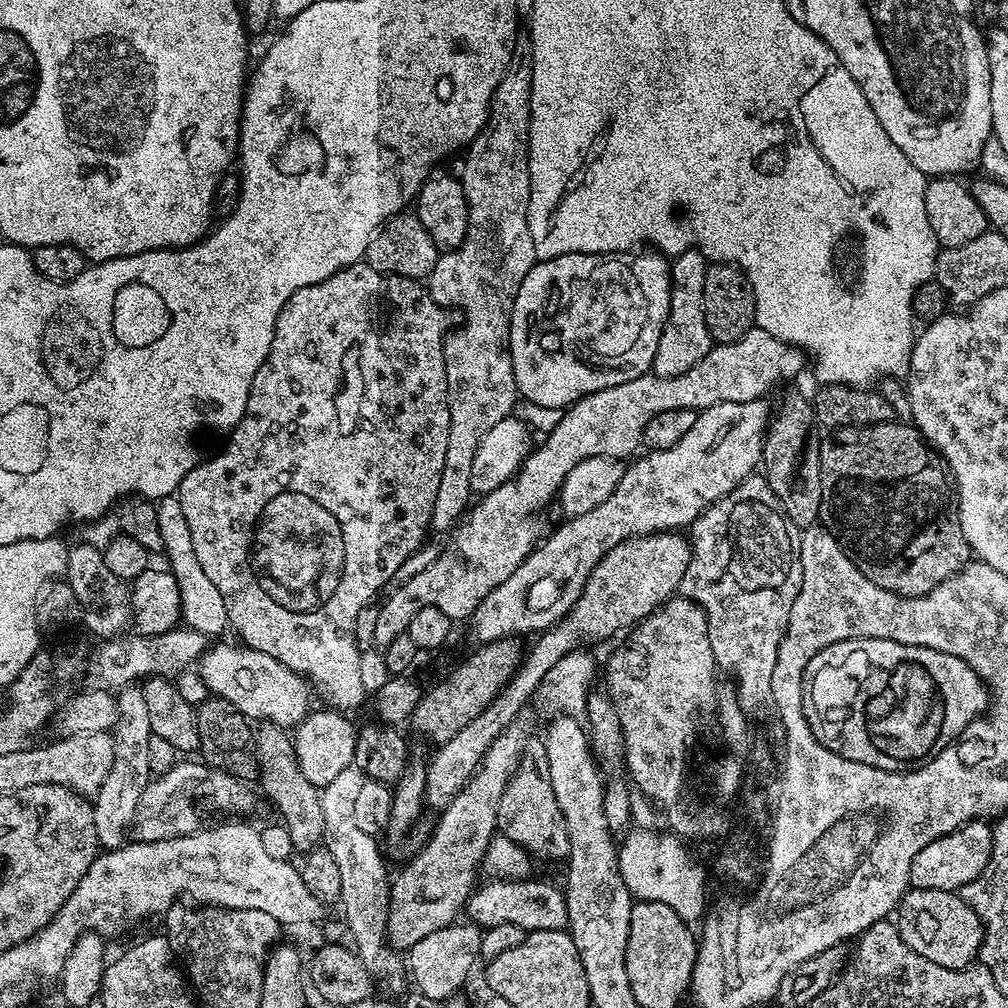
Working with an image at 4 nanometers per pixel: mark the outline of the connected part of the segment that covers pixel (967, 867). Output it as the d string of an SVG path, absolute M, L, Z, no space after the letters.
M983 819L972 820L949 836L922 846L922 850L918 850L918 854L912 859L909 885L926 890L956 892L962 886L974 882L982 874L982 870L986 870L986 862L992 853L992 829L993 825Z

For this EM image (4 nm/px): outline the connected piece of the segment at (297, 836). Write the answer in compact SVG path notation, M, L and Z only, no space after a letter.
M261 723L255 731L256 752L258 754L258 784L263 792L276 804L281 814L282 823L290 833L290 840L295 851L305 853L317 847L323 839L322 804L320 791L312 782L306 781L298 766L296 748L292 736L277 724Z

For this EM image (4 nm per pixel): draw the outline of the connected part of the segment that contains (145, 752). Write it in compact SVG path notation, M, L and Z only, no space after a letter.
M129 686L120 689L116 696L116 726L110 735L114 742L114 762L110 766L110 774L106 774L106 782L102 782L100 789L95 792L92 806L94 830L98 830L100 847L104 850L124 847L136 819L142 790L146 790L148 781L154 776L154 771L152 772L154 737L143 687Z

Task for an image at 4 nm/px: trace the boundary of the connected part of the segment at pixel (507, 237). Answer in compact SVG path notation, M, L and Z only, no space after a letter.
M520 38L515 41L512 57L508 63L508 68L502 74L502 78L498 82L498 86L494 90L492 95L492 102L488 106L488 121L484 124L484 129L476 135L475 140L472 141L470 147L467 149L466 155L468 157L464 160L464 169L458 172L458 179L460 185L464 187L464 193L466 194L466 202L468 203L468 229L466 230L466 238L460 243L458 248L454 248L445 251L443 254L437 255L436 265L434 270L426 278L426 287L429 294L434 298L434 302L438 302L441 308L445 310L453 310L452 308L457 308L458 311L464 315L464 321L461 322L460 328L453 327L451 331L447 333L444 337L444 361L446 362L446 382L448 383L448 409L450 410L450 438L448 439L448 445L446 446L446 462L442 466L442 478L438 482L438 498L434 498L434 510L432 511L432 523L430 525L431 531L444 532L447 533L449 529L455 527L457 522L465 515L466 509L469 507L470 501L473 499L474 493L472 487L470 486L470 469L474 467L474 454L478 454L478 446L482 442L482 438L486 438L486 430L490 430L490 426L496 425L498 422L502 422L510 413L513 411L512 407L515 406L516 400L518 401L518 393L516 391L516 383L514 382L514 366L510 362L510 354L508 353L508 331L510 330L510 318L512 317L512 311L514 310L514 298L518 294L518 286L522 282L522 278L526 278L526 274L530 274L530 270L534 265L537 264L536 251L534 250L534 242L530 238L530 230L528 229L528 203L530 202L530 174L528 173L528 127L530 126L530 97L532 95L532 46L527 39Z

